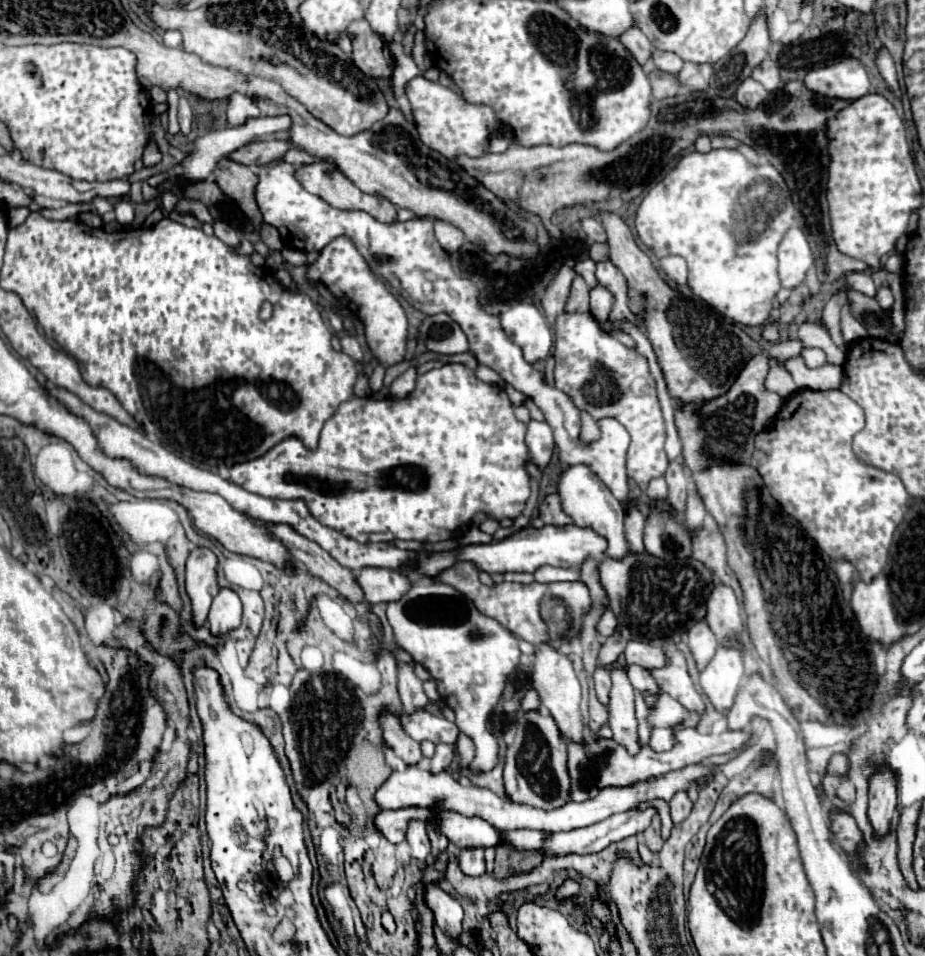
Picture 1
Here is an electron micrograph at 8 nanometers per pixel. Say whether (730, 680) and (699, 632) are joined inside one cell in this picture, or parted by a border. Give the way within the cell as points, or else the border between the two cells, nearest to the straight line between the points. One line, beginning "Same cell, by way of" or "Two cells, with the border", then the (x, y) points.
Two cells, with the border (699, 672), (702, 672), (703, 668), (706, 668), (706, 665), (712, 660), (712, 657), (715, 655), (716, 649), (718, 648), (718, 645), (720, 643)

